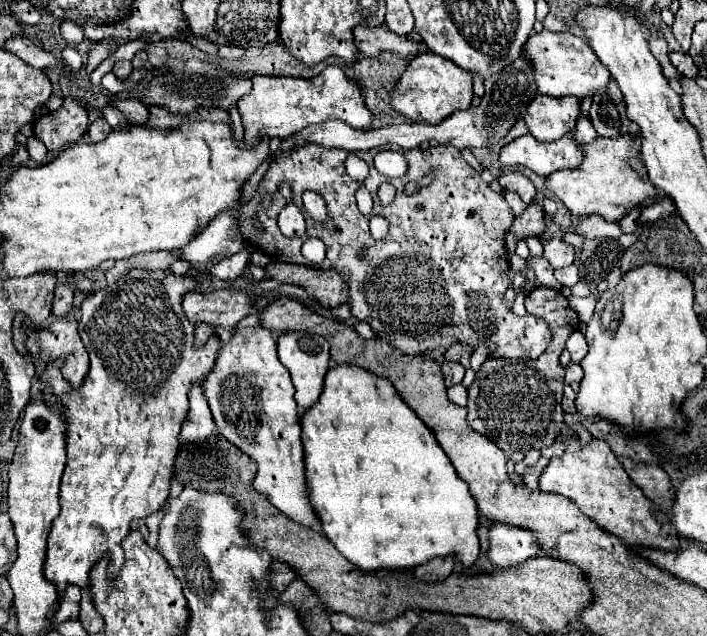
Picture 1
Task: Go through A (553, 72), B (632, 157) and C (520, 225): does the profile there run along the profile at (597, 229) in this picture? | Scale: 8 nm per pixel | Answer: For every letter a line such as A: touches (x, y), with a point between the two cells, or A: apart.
A: apart
B: touches (600, 216)
C: apart

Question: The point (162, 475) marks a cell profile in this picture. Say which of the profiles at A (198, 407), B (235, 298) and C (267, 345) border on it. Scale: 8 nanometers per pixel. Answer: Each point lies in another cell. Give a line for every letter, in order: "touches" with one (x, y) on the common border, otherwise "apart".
A: touches (187, 411)
B: touches (184, 310)
C: touches (214, 361)

